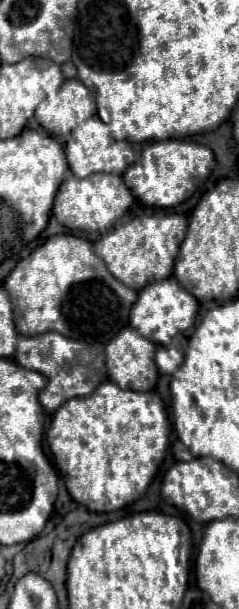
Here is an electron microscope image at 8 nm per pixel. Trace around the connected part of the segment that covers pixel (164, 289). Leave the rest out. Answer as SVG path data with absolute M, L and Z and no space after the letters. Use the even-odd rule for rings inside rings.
M171 276L167 280L153 282L141 290L141 296L131 308L129 320L131 320L131 328L143 334L143 338L151 338L151 342L167 346L175 334L193 326L197 310L199 310L199 302L191 294L187 294L187 290L183 290L183 286L179 286L179 282Z

